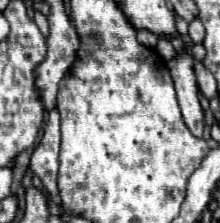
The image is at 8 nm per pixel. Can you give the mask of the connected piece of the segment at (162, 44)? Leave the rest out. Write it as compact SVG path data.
M164 38L158 40L156 46L156 52L165 60L168 61L168 58L171 59L176 55L176 52L172 46L172 44Z

